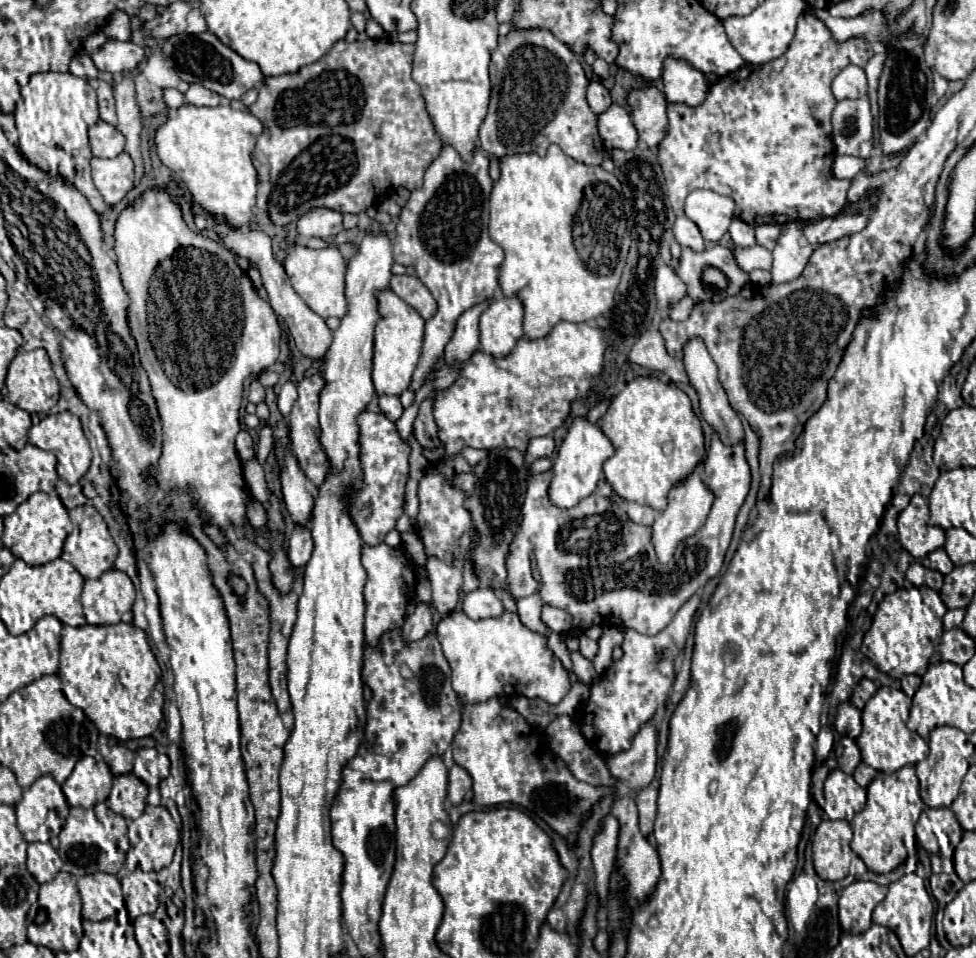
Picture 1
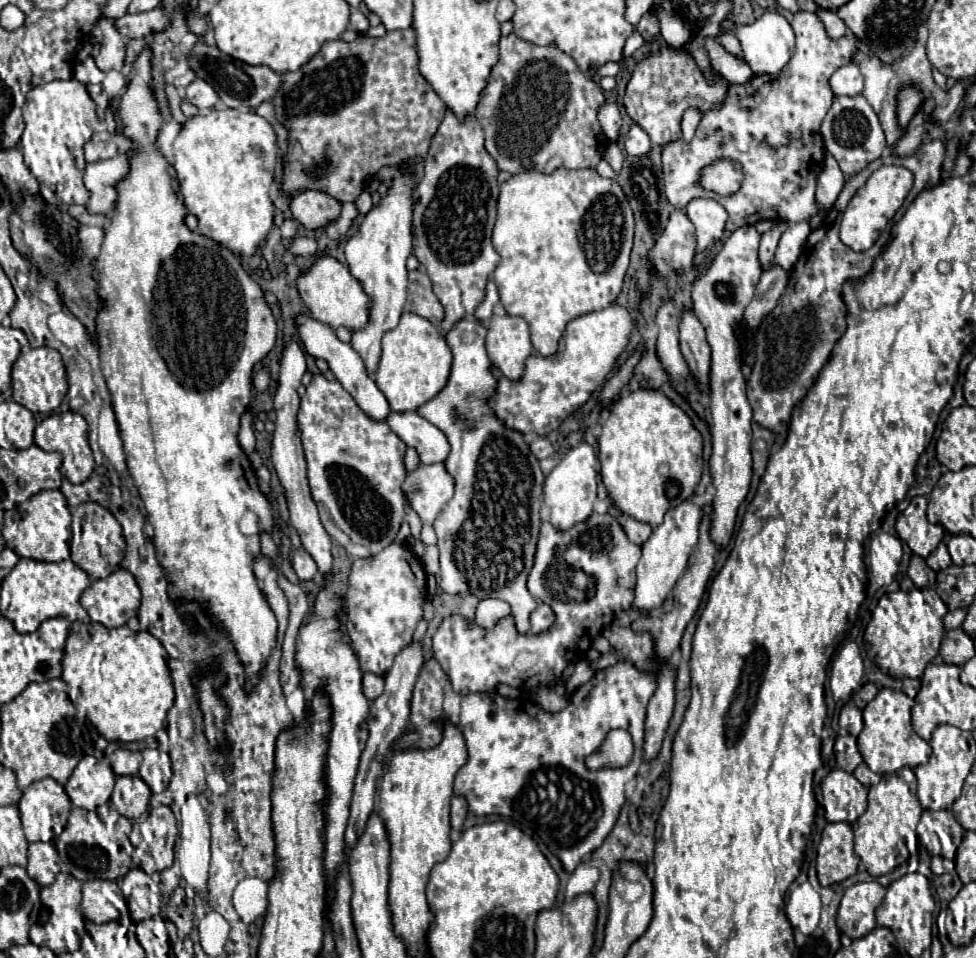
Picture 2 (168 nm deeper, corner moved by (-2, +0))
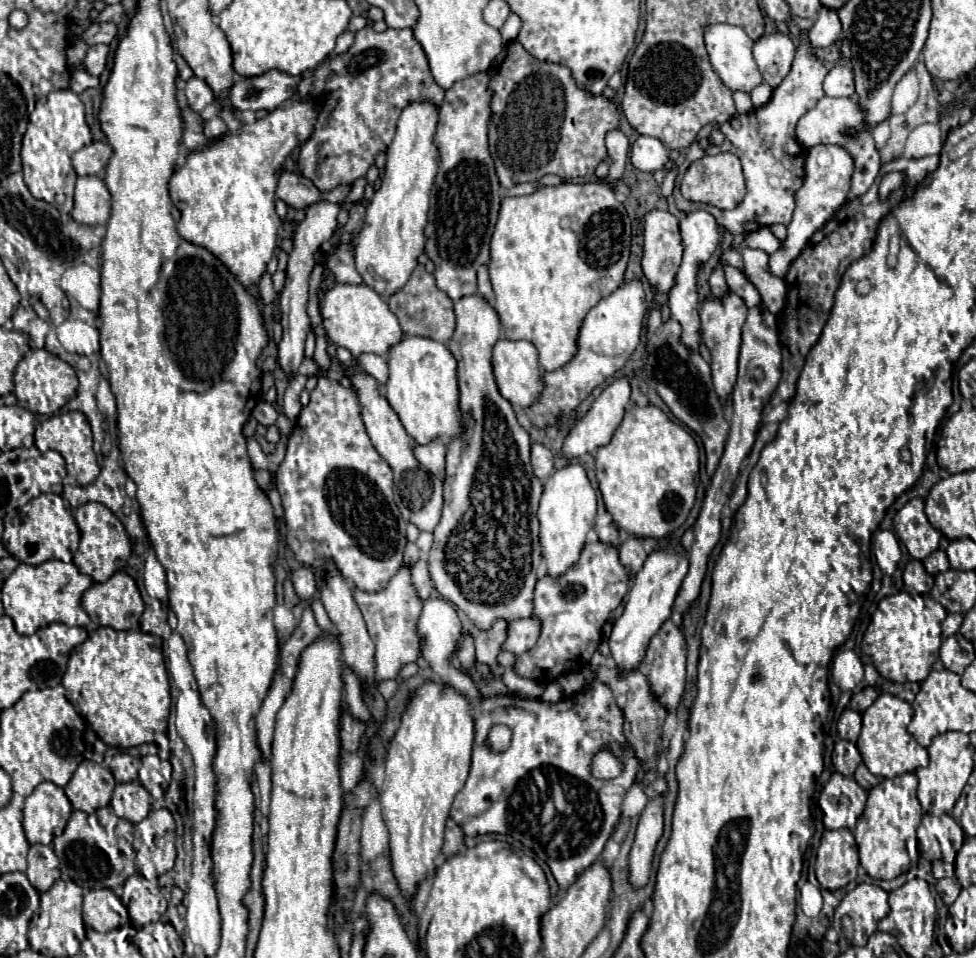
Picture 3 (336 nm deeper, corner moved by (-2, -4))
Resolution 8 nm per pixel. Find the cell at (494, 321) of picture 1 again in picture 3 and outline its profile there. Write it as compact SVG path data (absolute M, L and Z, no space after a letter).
M502 339L496 343L492 351L492 365L494 365L494 377L498 383L498 389L504 399L508 399L512 405L518 407L530 407L536 403L540 393L544 391L542 383L542 369L538 365L538 351L532 343L528 341L508 341Z

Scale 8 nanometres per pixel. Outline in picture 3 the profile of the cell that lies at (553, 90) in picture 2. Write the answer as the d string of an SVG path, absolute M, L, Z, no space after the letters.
M512 41L504 53L498 75L490 81L494 97L488 131L500 185L510 189L548 173L564 179L594 175L596 165L606 159L606 133L620 129L616 105L602 95L588 95L576 87L568 67L538 61L518 41Z

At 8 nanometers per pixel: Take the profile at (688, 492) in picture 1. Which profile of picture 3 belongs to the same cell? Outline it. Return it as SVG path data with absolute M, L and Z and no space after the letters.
M670 545L670 551L658 549L658 551L652 551L648 555L642 571L636 575L634 585L628 591L628 601L626 601L624 613L614 623L612 635L608 637L610 657L614 659L616 669L620 671L622 677L630 671L638 671L640 663L644 661L650 639L658 633L662 623L672 613L674 599L678 595L678 589L680 589L686 573L688 573L688 559L682 557L682 547L680 545Z

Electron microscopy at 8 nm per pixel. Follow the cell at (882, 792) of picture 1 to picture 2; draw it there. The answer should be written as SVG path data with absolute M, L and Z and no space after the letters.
M902 767L896 773L882 775L882 781L878 785L872 785L868 791L868 809L856 823L852 823L854 829L854 853L862 859L866 865L866 871L872 877L880 877L890 873L894 867L907 861L907 870L914 873L918 870L918 835L916 827L920 821L922 805L916 797L916 775L910 767Z

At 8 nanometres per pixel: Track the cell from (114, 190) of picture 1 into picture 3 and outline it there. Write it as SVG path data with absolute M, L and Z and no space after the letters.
M78 177L72 217L84 225L106 225L110 217L110 193L102 177Z

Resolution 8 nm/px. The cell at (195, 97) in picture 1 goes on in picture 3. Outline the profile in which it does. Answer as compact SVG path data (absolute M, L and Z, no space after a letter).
M192 77L186 81L186 97L188 97L190 109L196 113L200 113L206 105L214 101L214 93L208 87L208 83L204 83L204 79L198 79L198 77Z

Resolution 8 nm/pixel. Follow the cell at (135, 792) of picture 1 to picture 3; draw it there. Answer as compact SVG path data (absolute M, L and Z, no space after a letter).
M140 781L118 783L110 805L118 817L136 825L150 813L150 793L140 785Z

